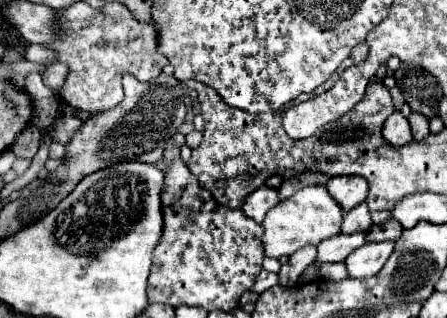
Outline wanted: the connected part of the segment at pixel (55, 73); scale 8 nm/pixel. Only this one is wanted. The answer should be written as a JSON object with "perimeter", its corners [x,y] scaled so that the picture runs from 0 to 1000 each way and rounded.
{"perimeter":[[[121,198],[105,211],[101,236],[96,236],[103,267],[123,289],[128,305],[132,305],[134,280],[145,258],[152,226],[150,204]]]}

